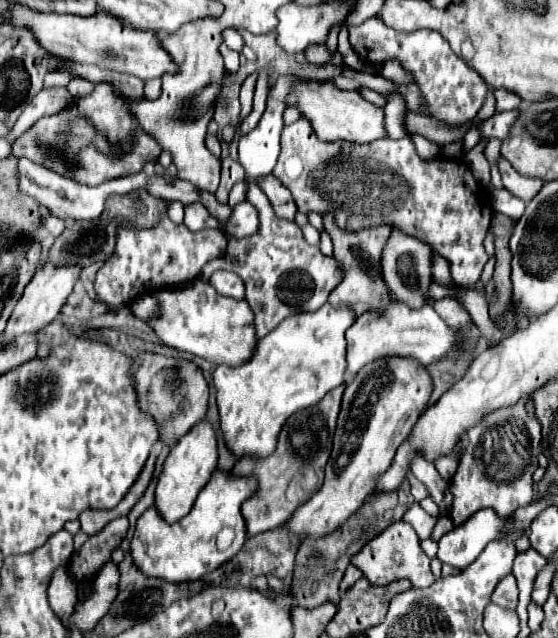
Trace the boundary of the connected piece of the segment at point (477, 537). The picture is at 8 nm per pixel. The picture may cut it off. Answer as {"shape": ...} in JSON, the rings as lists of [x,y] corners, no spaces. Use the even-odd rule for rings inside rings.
{"shape":[[[490,508],[476,512],[468,522],[456,526],[452,532],[444,534],[438,540],[440,546],[438,560],[442,564],[450,564],[454,568],[464,570],[478,558],[478,554],[486,548],[488,542],[520,538],[522,536],[520,532],[512,532],[512,534],[504,532],[508,520],[510,518],[496,516],[496,512]]]}

